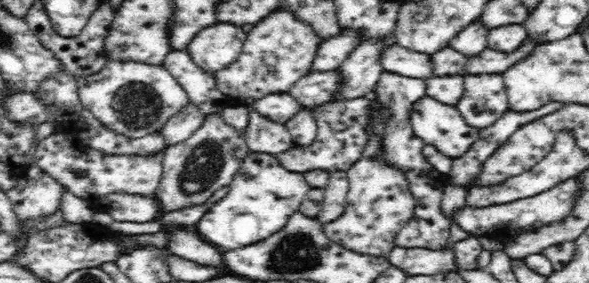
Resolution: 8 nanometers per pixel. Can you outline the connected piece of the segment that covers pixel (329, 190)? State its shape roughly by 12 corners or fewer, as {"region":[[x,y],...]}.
{"region":[[346,171],[329,174],[321,213],[316,219],[333,223],[347,206]]}

